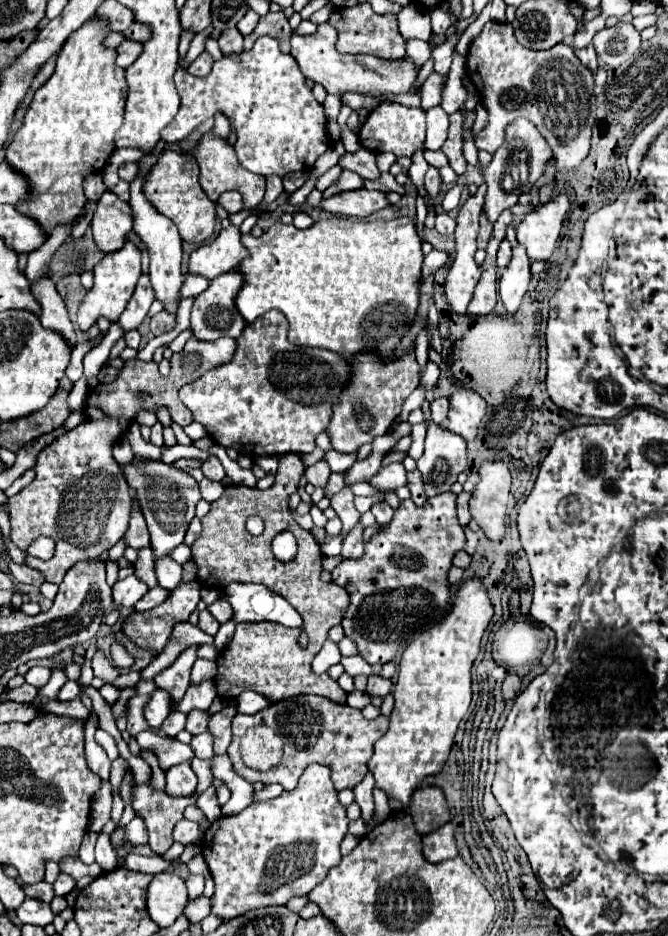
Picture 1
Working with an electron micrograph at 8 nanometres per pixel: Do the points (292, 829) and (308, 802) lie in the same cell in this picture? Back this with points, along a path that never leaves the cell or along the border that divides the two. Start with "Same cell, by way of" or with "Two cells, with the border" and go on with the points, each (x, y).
Same cell, by way of (297, 815)

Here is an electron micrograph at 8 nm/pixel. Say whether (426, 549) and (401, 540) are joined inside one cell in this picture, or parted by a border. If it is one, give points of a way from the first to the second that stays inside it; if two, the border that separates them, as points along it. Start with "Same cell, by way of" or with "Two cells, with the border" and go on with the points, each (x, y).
Same cell, by way of (413, 544)

